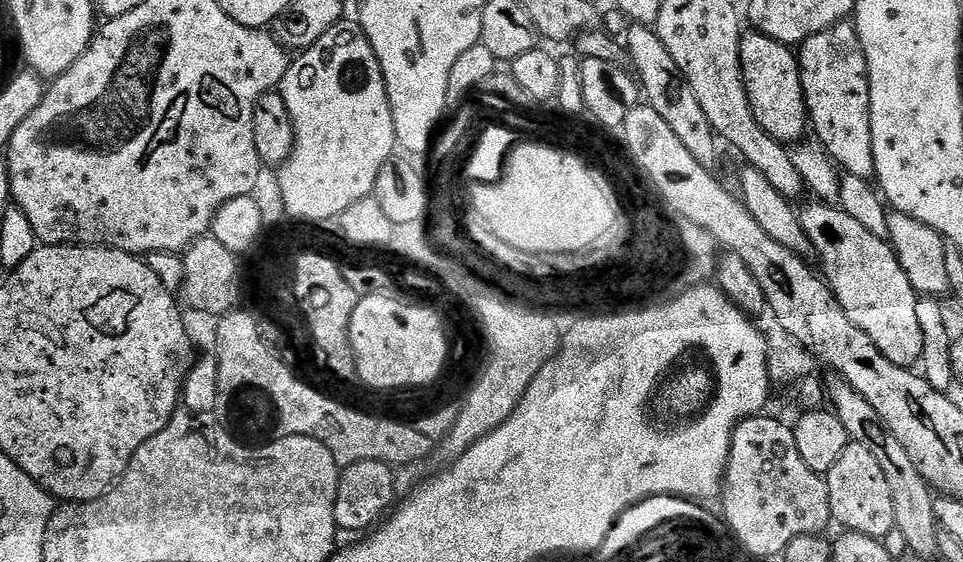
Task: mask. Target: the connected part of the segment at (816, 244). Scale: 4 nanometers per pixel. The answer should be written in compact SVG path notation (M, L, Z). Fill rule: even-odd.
M821 202L813 203L799 209L802 230L806 230L810 238L812 252L820 255L820 264L824 267L823 279L832 289L842 310L850 314L850 322L854 322L854 326L870 334L870 342L874 342L874 346L878 346L878 350L882 350L890 362L915 365L915 360L919 361L924 355L924 331L916 309L918 293L914 286L910 286L910 278L906 278L906 270L902 270L891 244L870 234L866 226L858 223L858 218L850 218L850 214L846 214L843 208Z

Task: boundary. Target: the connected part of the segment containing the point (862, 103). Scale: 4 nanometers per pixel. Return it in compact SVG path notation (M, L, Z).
M841 22L806 38L799 45L798 59L811 131L816 131L824 152L847 175L871 181L876 167L870 134L870 82L866 54L855 27Z

